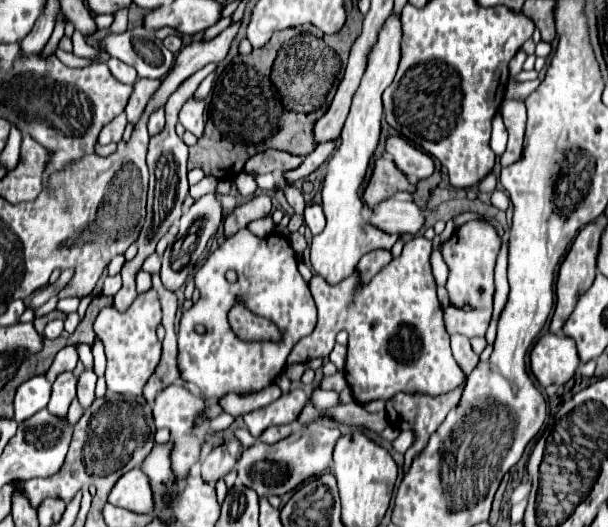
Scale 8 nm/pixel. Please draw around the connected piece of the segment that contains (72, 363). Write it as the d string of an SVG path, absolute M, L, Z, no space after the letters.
M66 346L66 348L62 348L62 350L56 354L52 366L48 368L48 372L46 372L46 380L48 380L48 382L54 382L58 374L62 374L62 372L66 372L66 370L74 370L74 368L76 368L76 362L78 362L76 348L74 348L74 346Z

